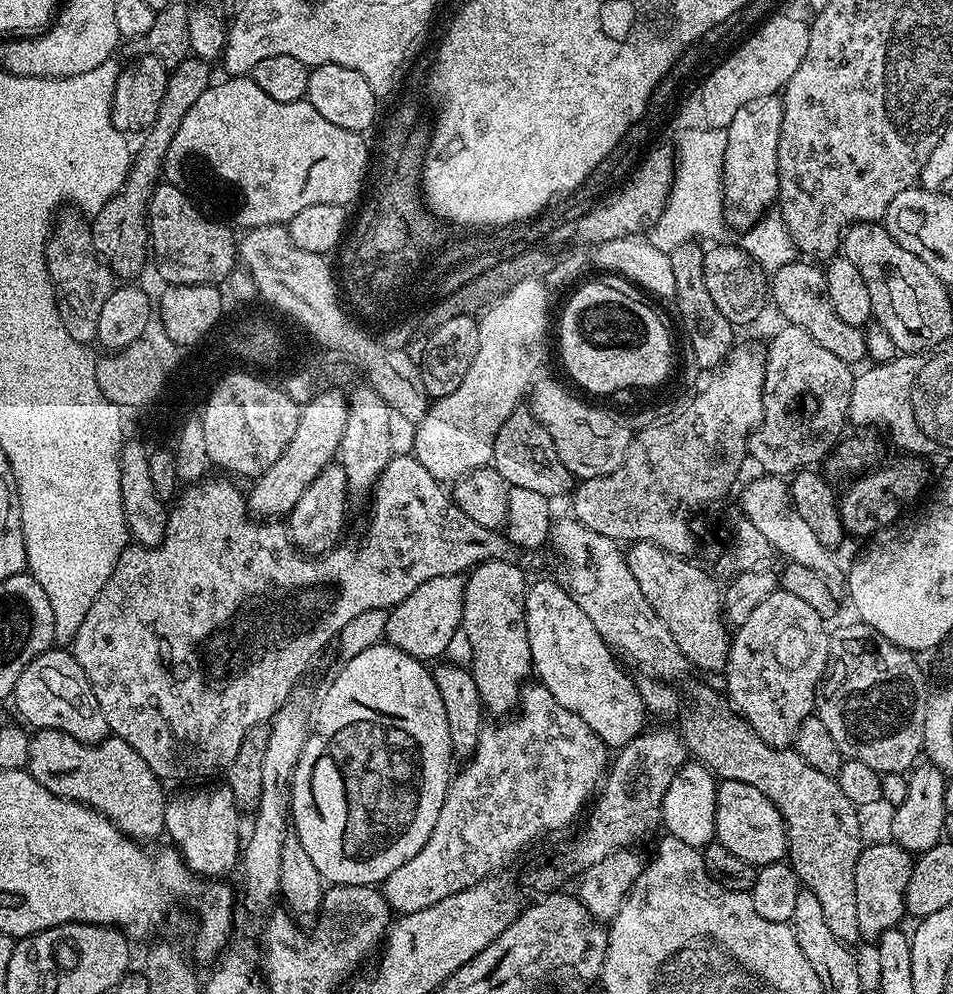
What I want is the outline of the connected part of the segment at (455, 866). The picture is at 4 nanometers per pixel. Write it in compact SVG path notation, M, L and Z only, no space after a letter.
M529 683L520 693L518 711L515 715L492 723L481 728L478 746L474 750L474 754L467 757L465 764L468 765L461 772L459 769L453 775L448 785L446 798L442 802L442 814L438 814L438 822L434 822L434 830L430 834L426 846L422 846L422 850L418 850L418 854L414 854L414 858L410 858L410 862L406 862L406 866L398 866L398 870L394 870L394 874L390 874L390 878L384 880L382 891L385 900L388 901L389 909L393 913L407 914L414 910L426 910L430 906L434 906L434 902L442 902L442 898L450 898L450 894L458 894L462 890L482 882L488 876L497 875L503 869L500 868L503 864L510 863L523 848L530 847L539 836L544 836L547 832L556 832L559 828L566 827L580 811L583 813L586 805L593 799L594 793L597 791L598 785L609 767L610 749L608 745L604 744L602 738L594 730L590 730L590 726L586 726L586 722L582 722L582 718L578 718L578 714L566 710L566 706L562 706L558 702L558 698L554 698L554 694L550 694L550 690L546 690L546 686L542 683Z

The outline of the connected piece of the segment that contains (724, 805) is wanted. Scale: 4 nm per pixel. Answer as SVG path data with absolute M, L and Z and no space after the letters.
M720 780L717 785L714 799L716 840L719 844L726 846L730 854L738 854L738 858L757 866L781 863L788 854L788 832L774 802L770 802L762 790L746 782Z

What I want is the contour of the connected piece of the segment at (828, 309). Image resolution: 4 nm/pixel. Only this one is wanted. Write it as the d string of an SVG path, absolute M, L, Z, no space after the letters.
M797 258L792 263L782 266L770 276L770 300L776 303L776 308L785 316L788 324L798 326L823 346L830 354L842 358L842 362L856 366L859 360L866 357L866 342L864 328L850 326L850 322L842 322L830 302L830 290L826 286L825 269L812 262Z

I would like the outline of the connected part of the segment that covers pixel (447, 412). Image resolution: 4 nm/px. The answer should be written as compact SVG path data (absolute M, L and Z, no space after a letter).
M539 279L518 282L503 298L496 301L479 317L478 350L474 362L462 378L462 386L454 394L439 397L428 413L416 425L413 453L430 474L441 482L455 482L469 476L474 470L487 468L492 463L494 438L502 430L502 422L521 407L526 393L533 387L540 367L544 364L544 351L548 348L548 288Z

